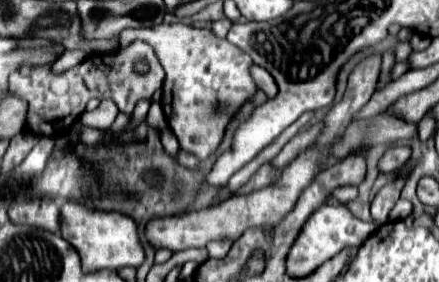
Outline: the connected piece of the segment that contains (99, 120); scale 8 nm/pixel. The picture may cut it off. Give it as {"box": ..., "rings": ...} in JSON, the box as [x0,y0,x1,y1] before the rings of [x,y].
{"box":[80,99,120,129],"rings":[[[104,99],[104,101],[100,101],[100,105],[94,111],[86,111],[80,117],[80,121],[84,125],[88,125],[88,127],[94,127],[94,129],[106,129],[106,127],[110,127],[114,123],[118,113],[120,113],[118,105],[114,105],[112,99],[110,101]]]}

